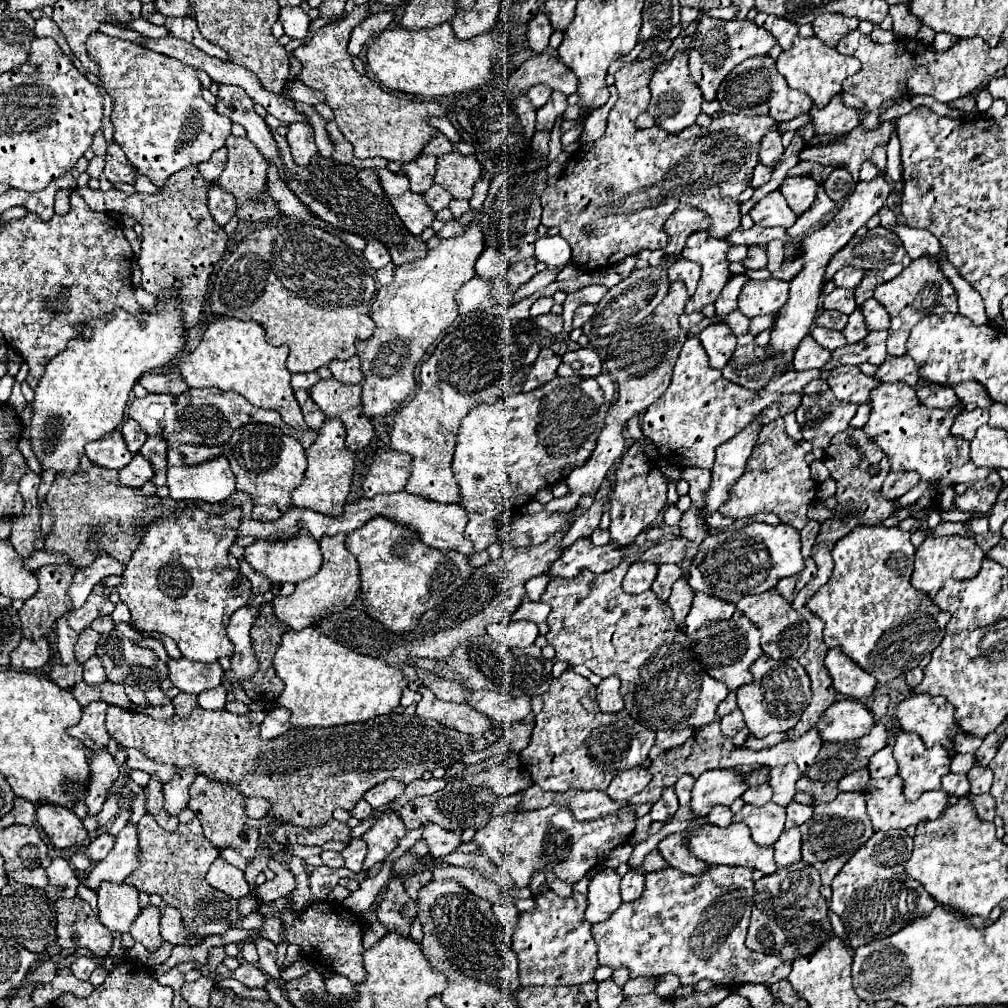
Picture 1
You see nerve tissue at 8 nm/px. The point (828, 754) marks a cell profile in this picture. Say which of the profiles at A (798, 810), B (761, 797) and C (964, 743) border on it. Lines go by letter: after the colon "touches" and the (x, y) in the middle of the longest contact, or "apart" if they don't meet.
A: apart
B: apart
C: apart

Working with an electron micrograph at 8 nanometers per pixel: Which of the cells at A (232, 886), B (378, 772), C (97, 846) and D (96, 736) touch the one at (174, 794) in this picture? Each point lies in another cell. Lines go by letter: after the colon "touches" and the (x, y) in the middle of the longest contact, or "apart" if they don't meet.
A: apart
B: touches (189, 766)
C: apart
D: apart

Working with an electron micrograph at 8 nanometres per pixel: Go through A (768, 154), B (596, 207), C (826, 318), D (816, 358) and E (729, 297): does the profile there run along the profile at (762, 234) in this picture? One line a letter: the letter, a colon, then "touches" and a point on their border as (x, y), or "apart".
A: apart
B: touches (732, 231)
C: apart
D: apart
E: apart

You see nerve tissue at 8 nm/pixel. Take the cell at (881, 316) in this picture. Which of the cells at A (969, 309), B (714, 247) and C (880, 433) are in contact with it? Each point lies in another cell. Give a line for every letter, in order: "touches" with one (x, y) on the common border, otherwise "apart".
A: apart
B: apart
C: apart

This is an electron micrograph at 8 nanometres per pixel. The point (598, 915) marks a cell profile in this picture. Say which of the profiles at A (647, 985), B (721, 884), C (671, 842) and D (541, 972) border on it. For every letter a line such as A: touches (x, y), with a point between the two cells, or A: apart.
A: apart
B: touches (608, 916)
C: apart
D: touches (585, 911)

